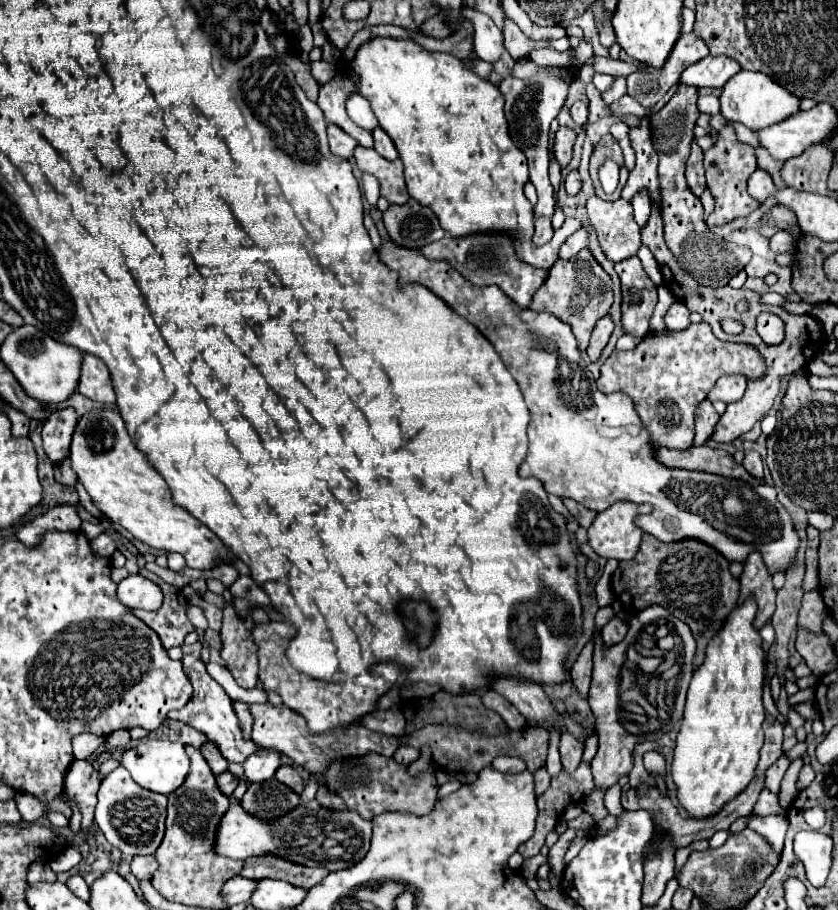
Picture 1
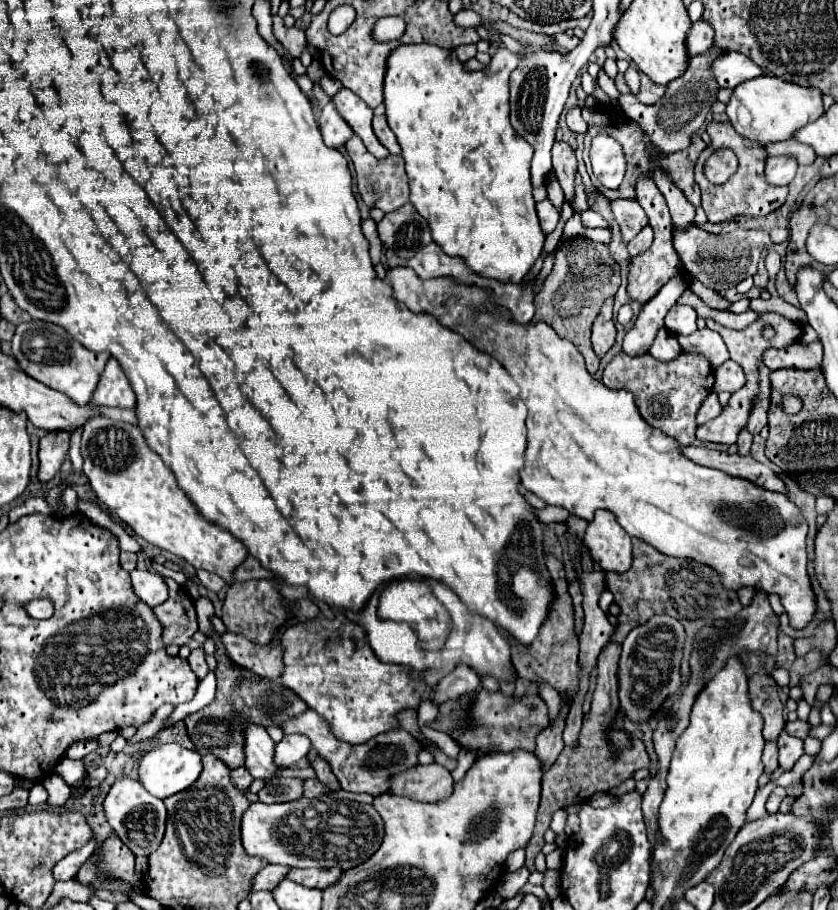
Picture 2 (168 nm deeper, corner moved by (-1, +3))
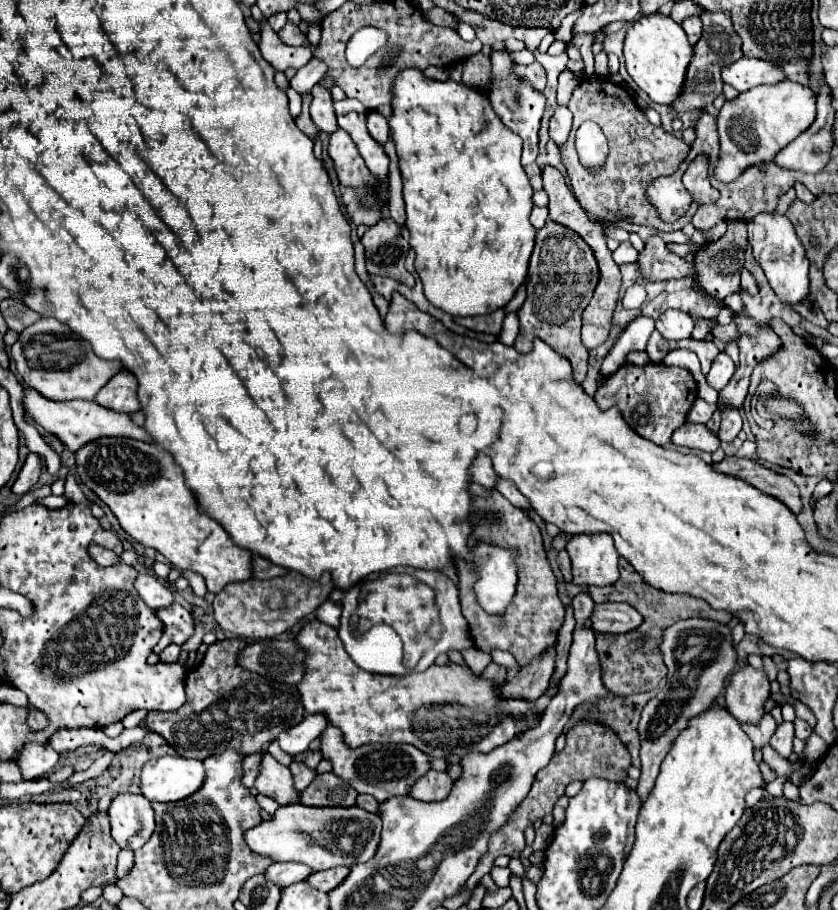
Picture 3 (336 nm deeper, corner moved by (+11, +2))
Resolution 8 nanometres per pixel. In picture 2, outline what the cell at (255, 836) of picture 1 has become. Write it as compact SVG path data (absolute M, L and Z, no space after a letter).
M320 796L320 800L298 798L286 804L250 804L250 808L242 816L242 844L250 856L260 856L270 864L286 864L292 868L330 868L340 866L342 870L350 870L358 864L364 864L382 844L384 824L374 806L352 802L336 796Z

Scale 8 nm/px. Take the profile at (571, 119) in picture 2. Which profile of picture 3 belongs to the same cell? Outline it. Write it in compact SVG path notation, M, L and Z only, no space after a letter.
M556 107L552 119L550 119L550 137L562 145L568 139L572 127L572 113L568 111L568 107Z

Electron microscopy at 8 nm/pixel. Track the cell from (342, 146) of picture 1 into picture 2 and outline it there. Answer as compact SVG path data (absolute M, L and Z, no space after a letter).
M328 102L324 106L324 110L320 112L318 126L320 126L320 132L324 136L324 144L330 148L344 146L350 140L350 136L354 134L352 128L346 124L346 120L338 114L338 110L334 108L332 102Z

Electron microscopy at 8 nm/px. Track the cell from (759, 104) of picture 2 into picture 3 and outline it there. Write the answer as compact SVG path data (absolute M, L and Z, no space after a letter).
M780 81L776 85L762 85L740 93L736 99L726 101L718 113L720 135L720 163L714 169L716 177L724 183L734 181L742 169L772 161L786 143L794 141L804 129L812 125L816 117L816 93L792 81Z

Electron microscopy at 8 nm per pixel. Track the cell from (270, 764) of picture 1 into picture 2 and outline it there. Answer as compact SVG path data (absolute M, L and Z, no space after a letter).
M302 734L284 736L284 740L280 744L276 744L276 764L290 768L300 758L304 758L310 752L310 748L312 748L312 744L310 744L308 736L302 736Z

